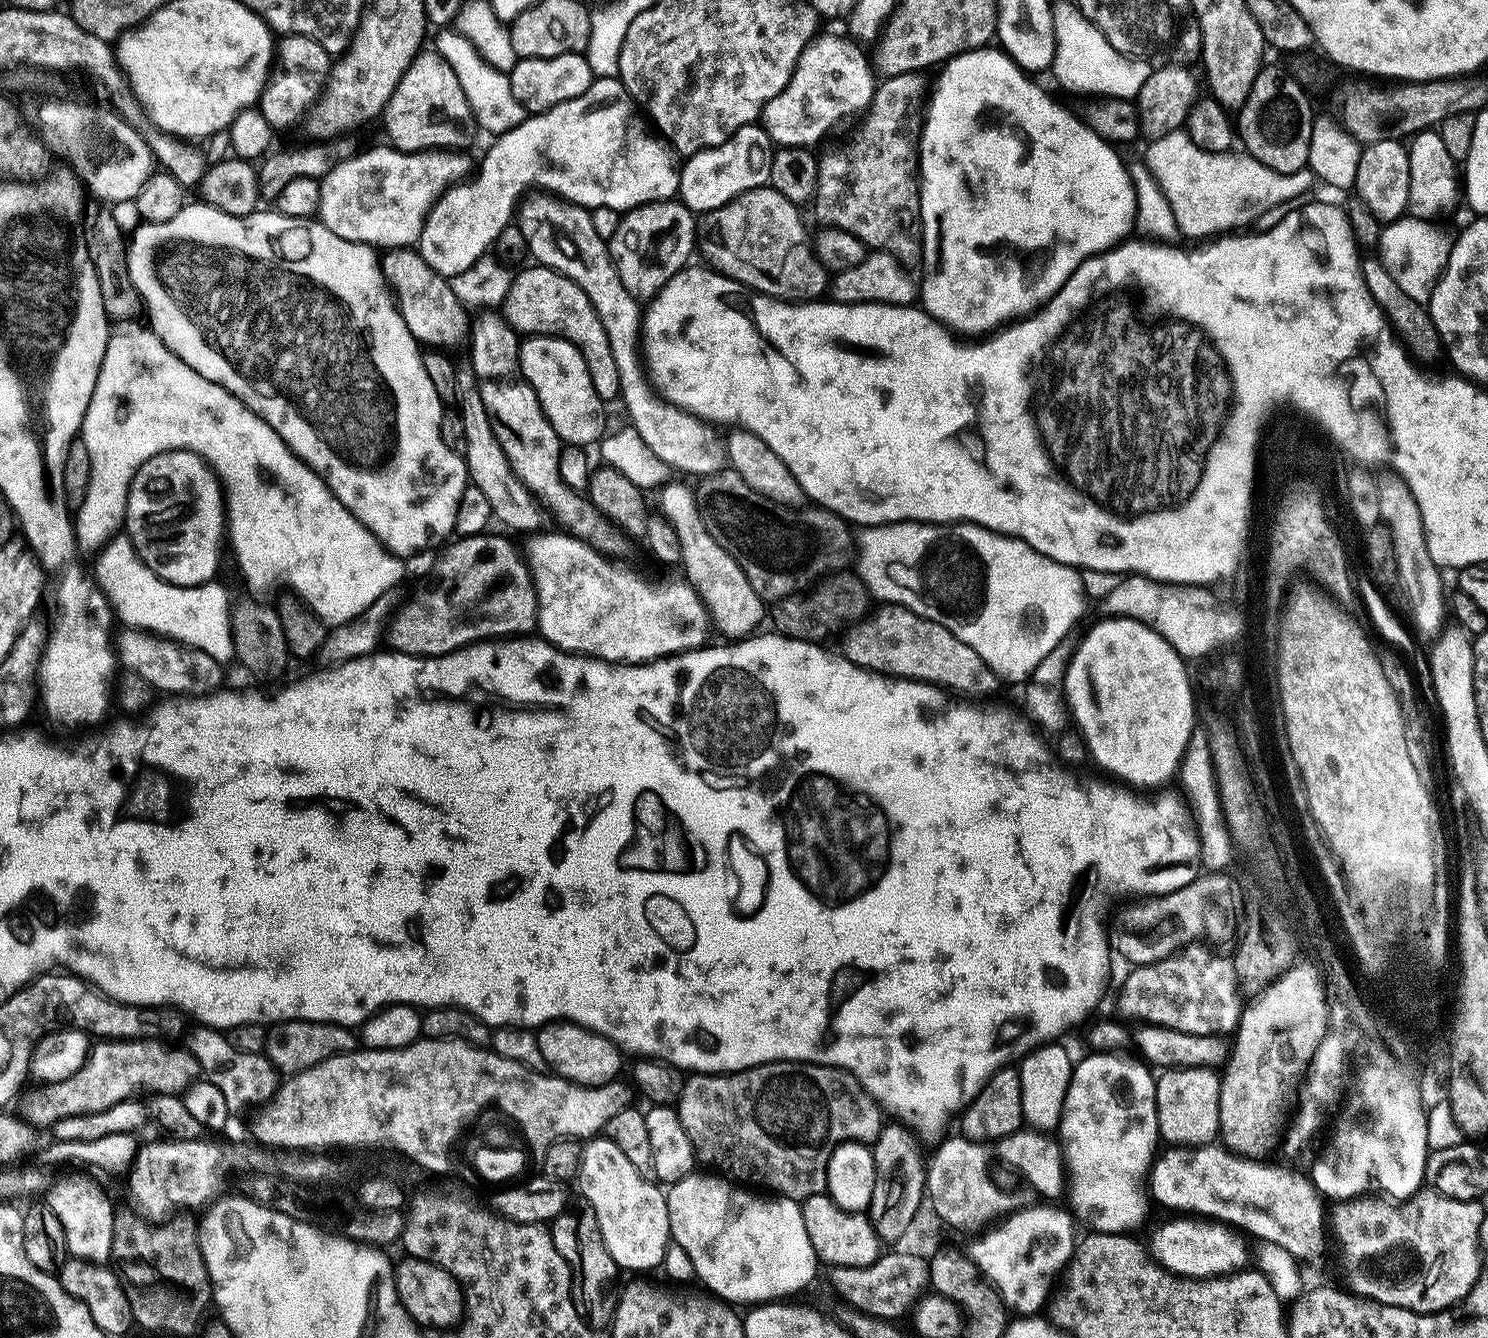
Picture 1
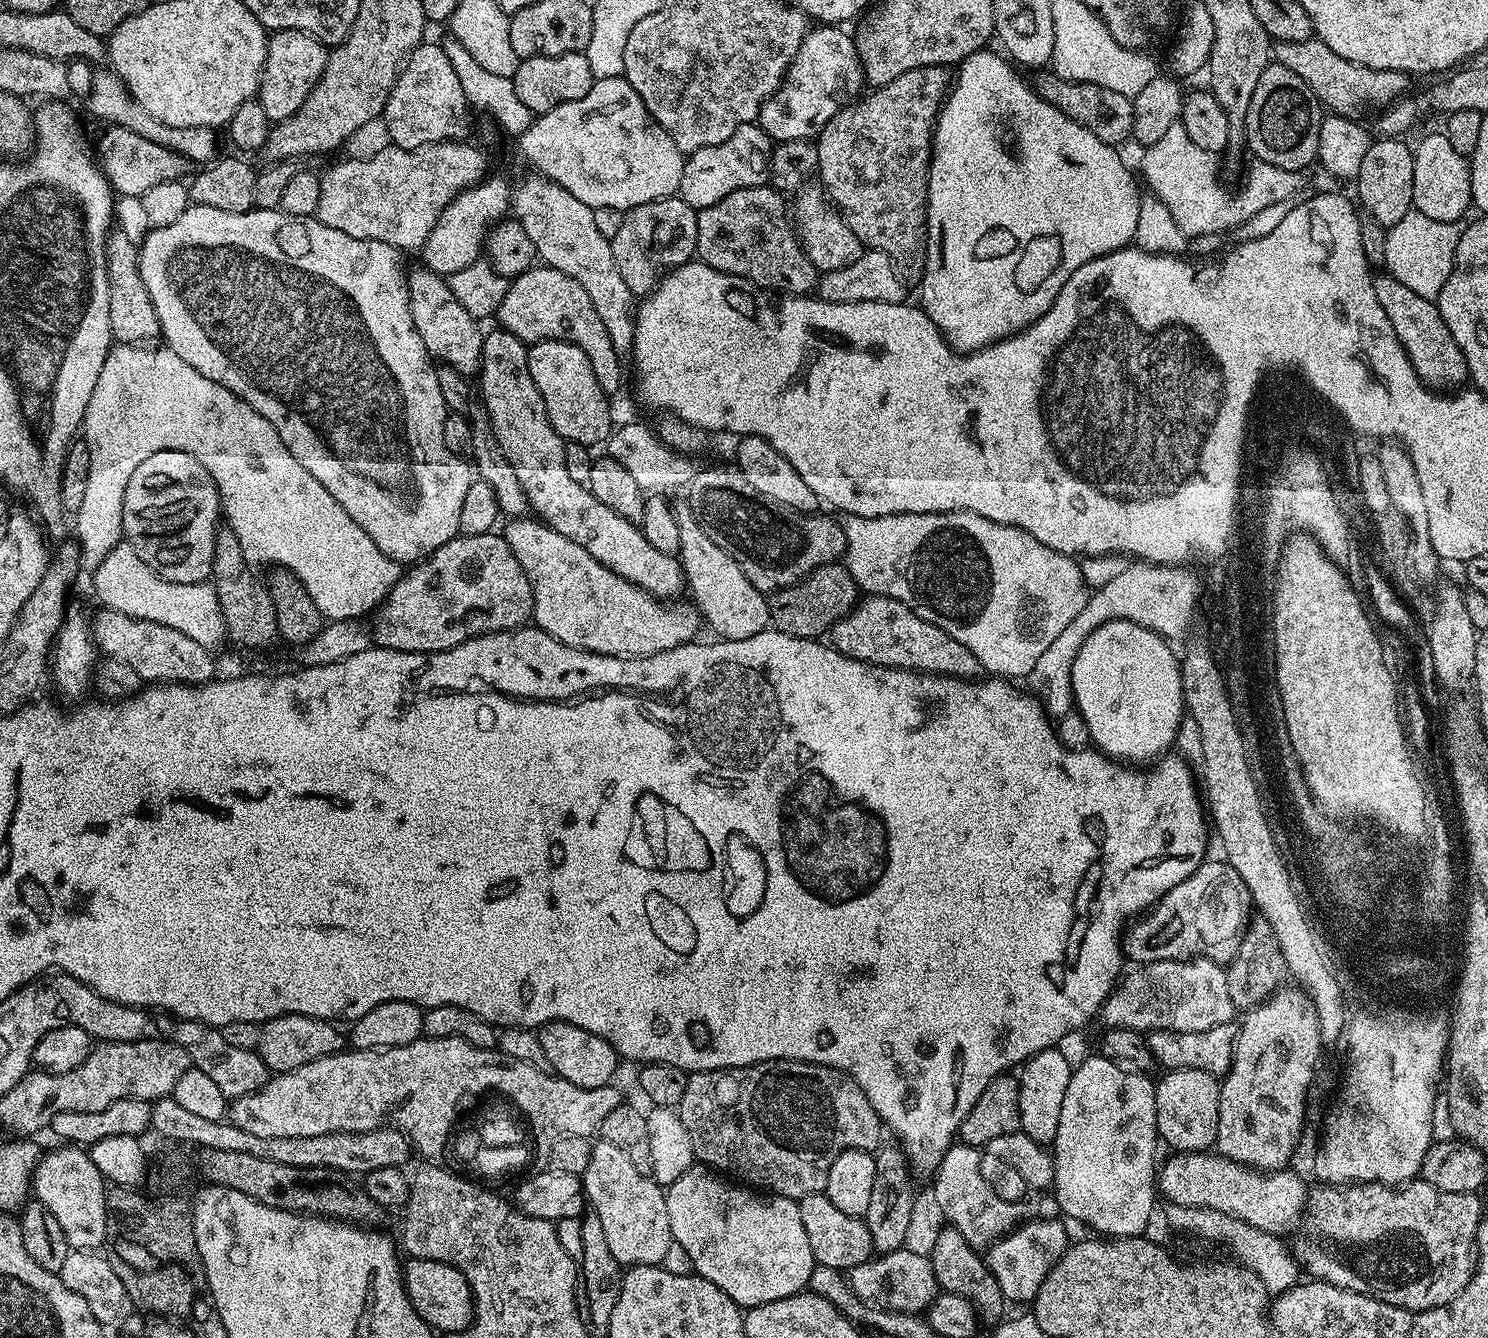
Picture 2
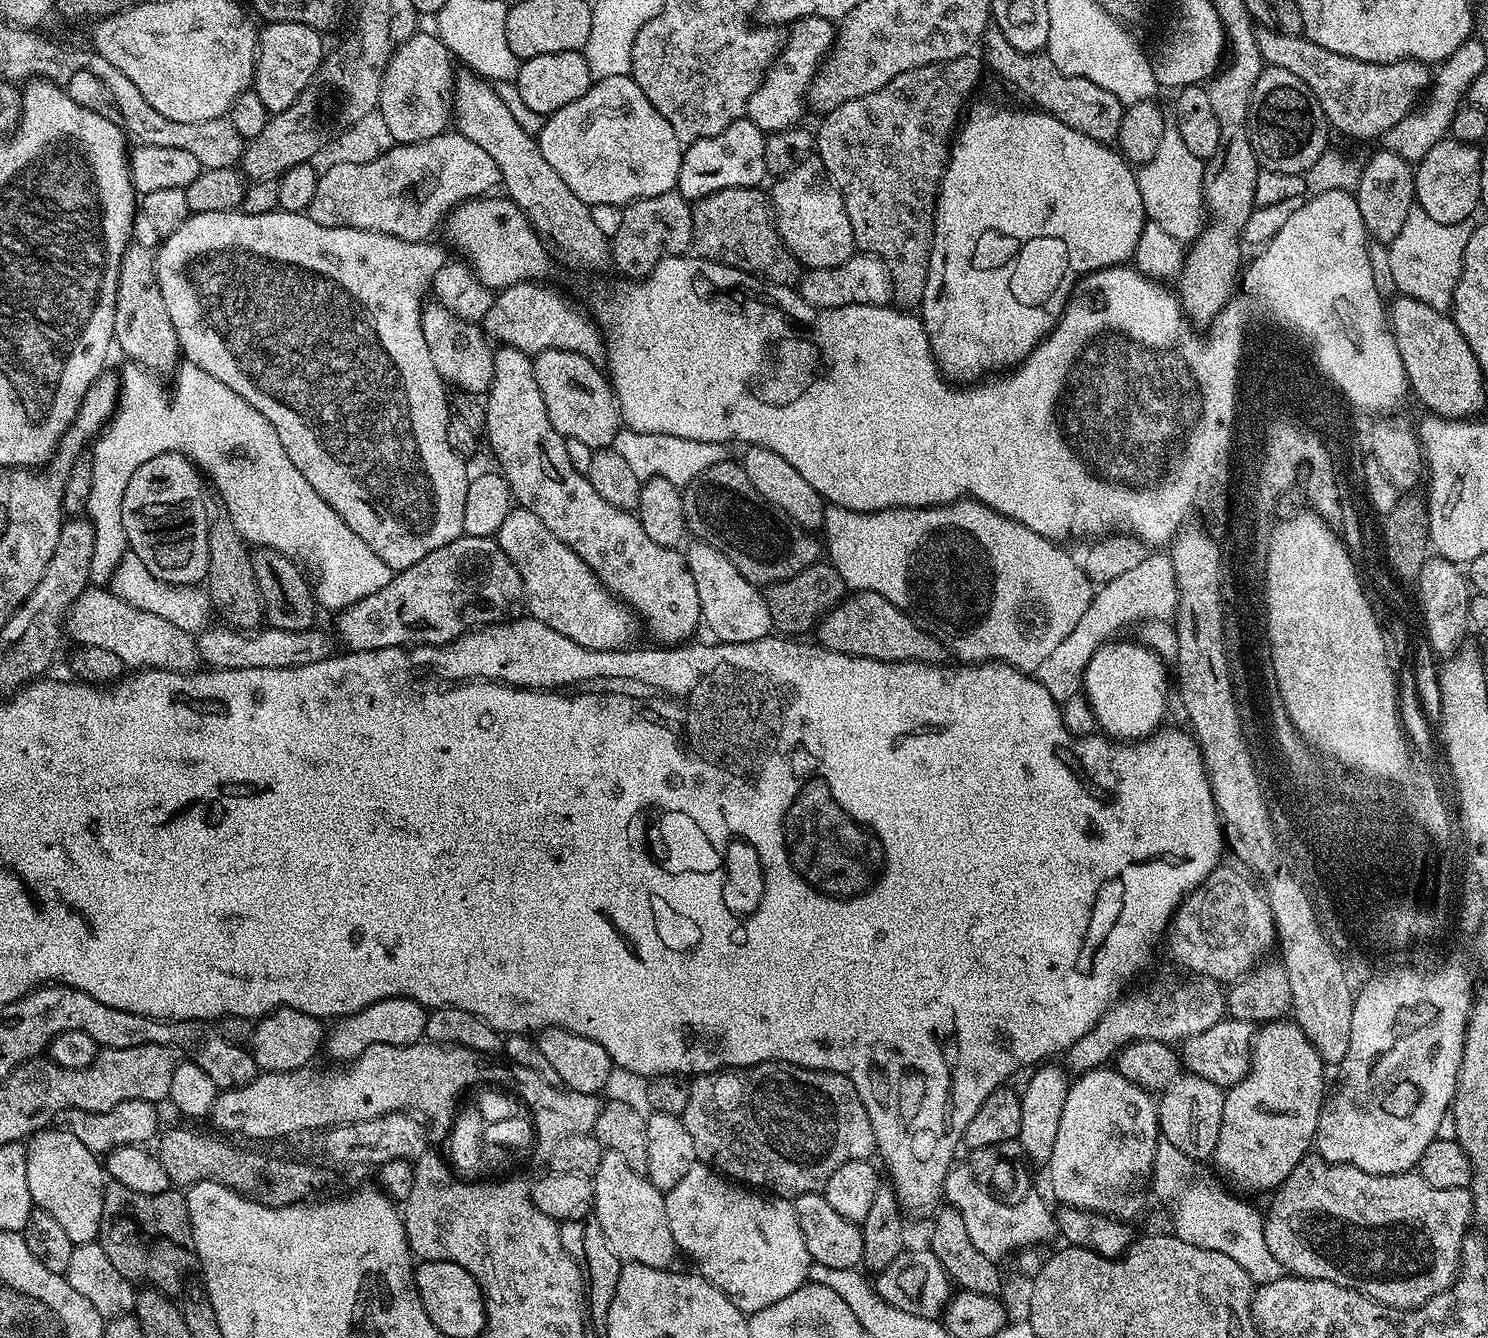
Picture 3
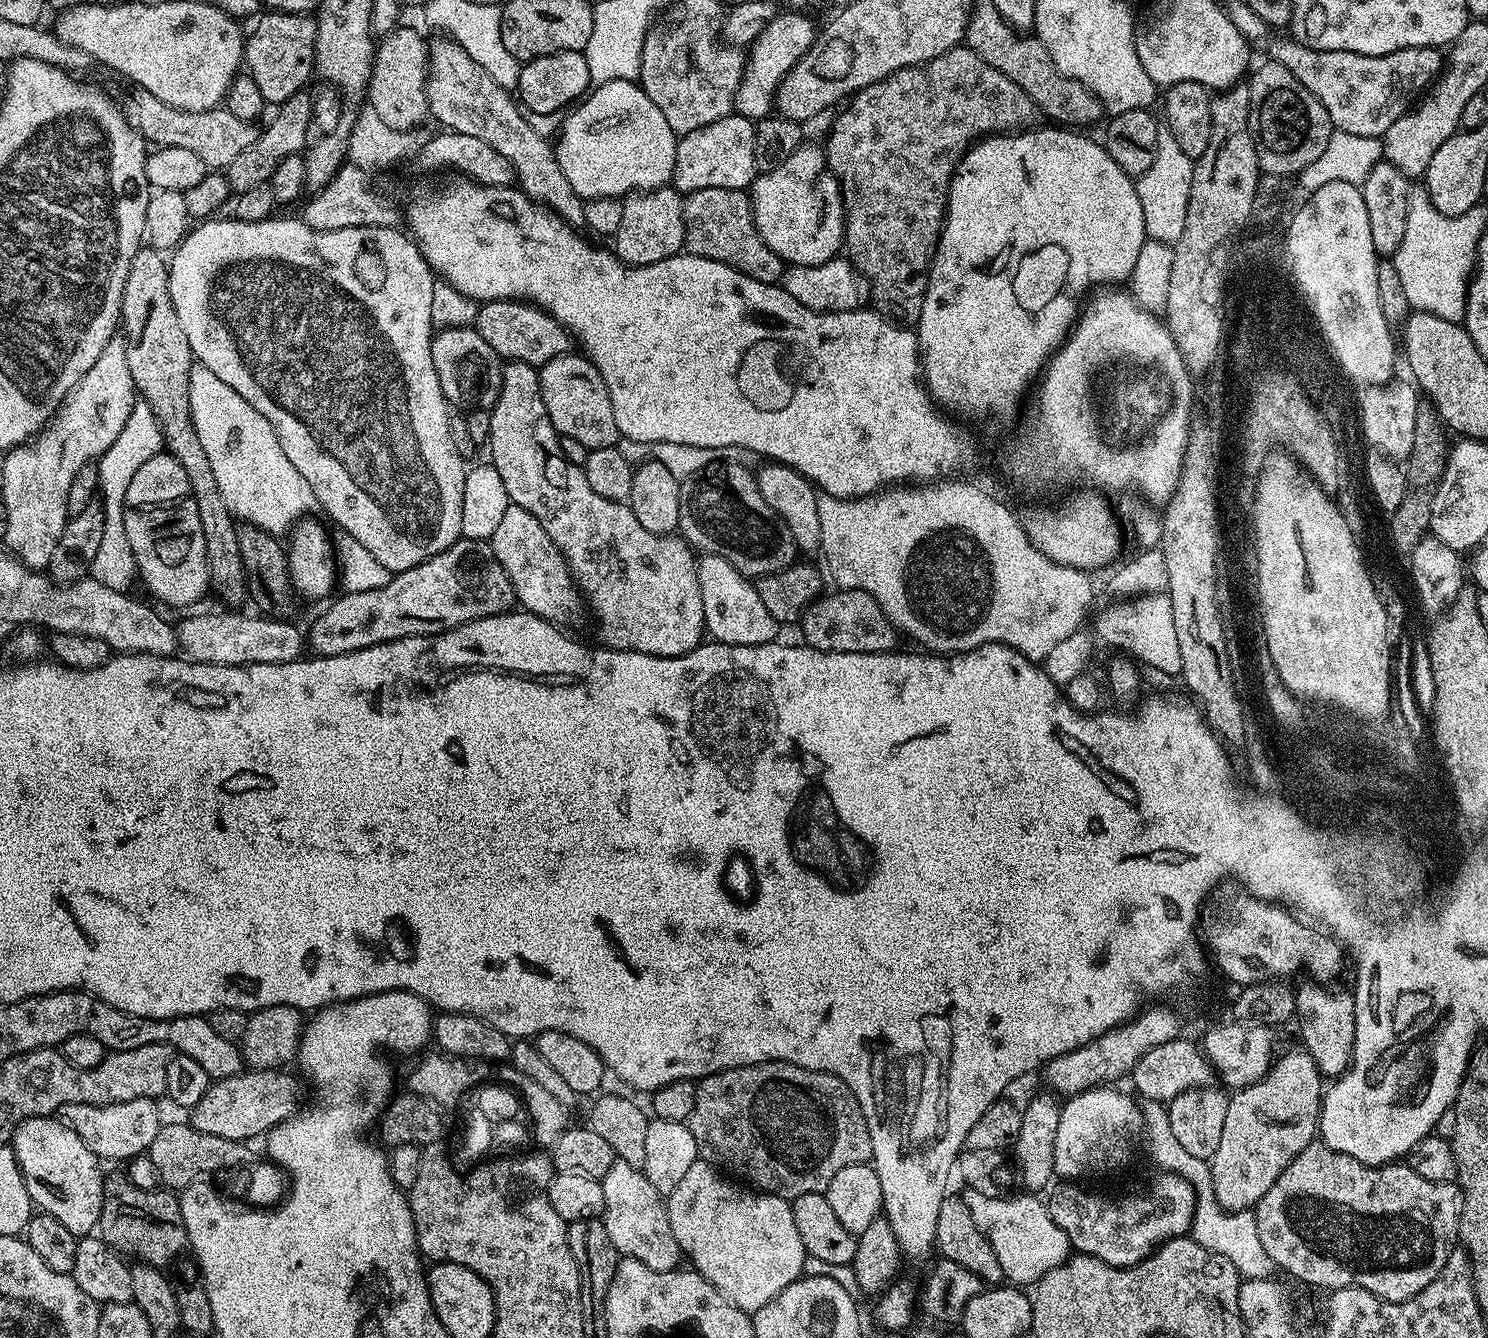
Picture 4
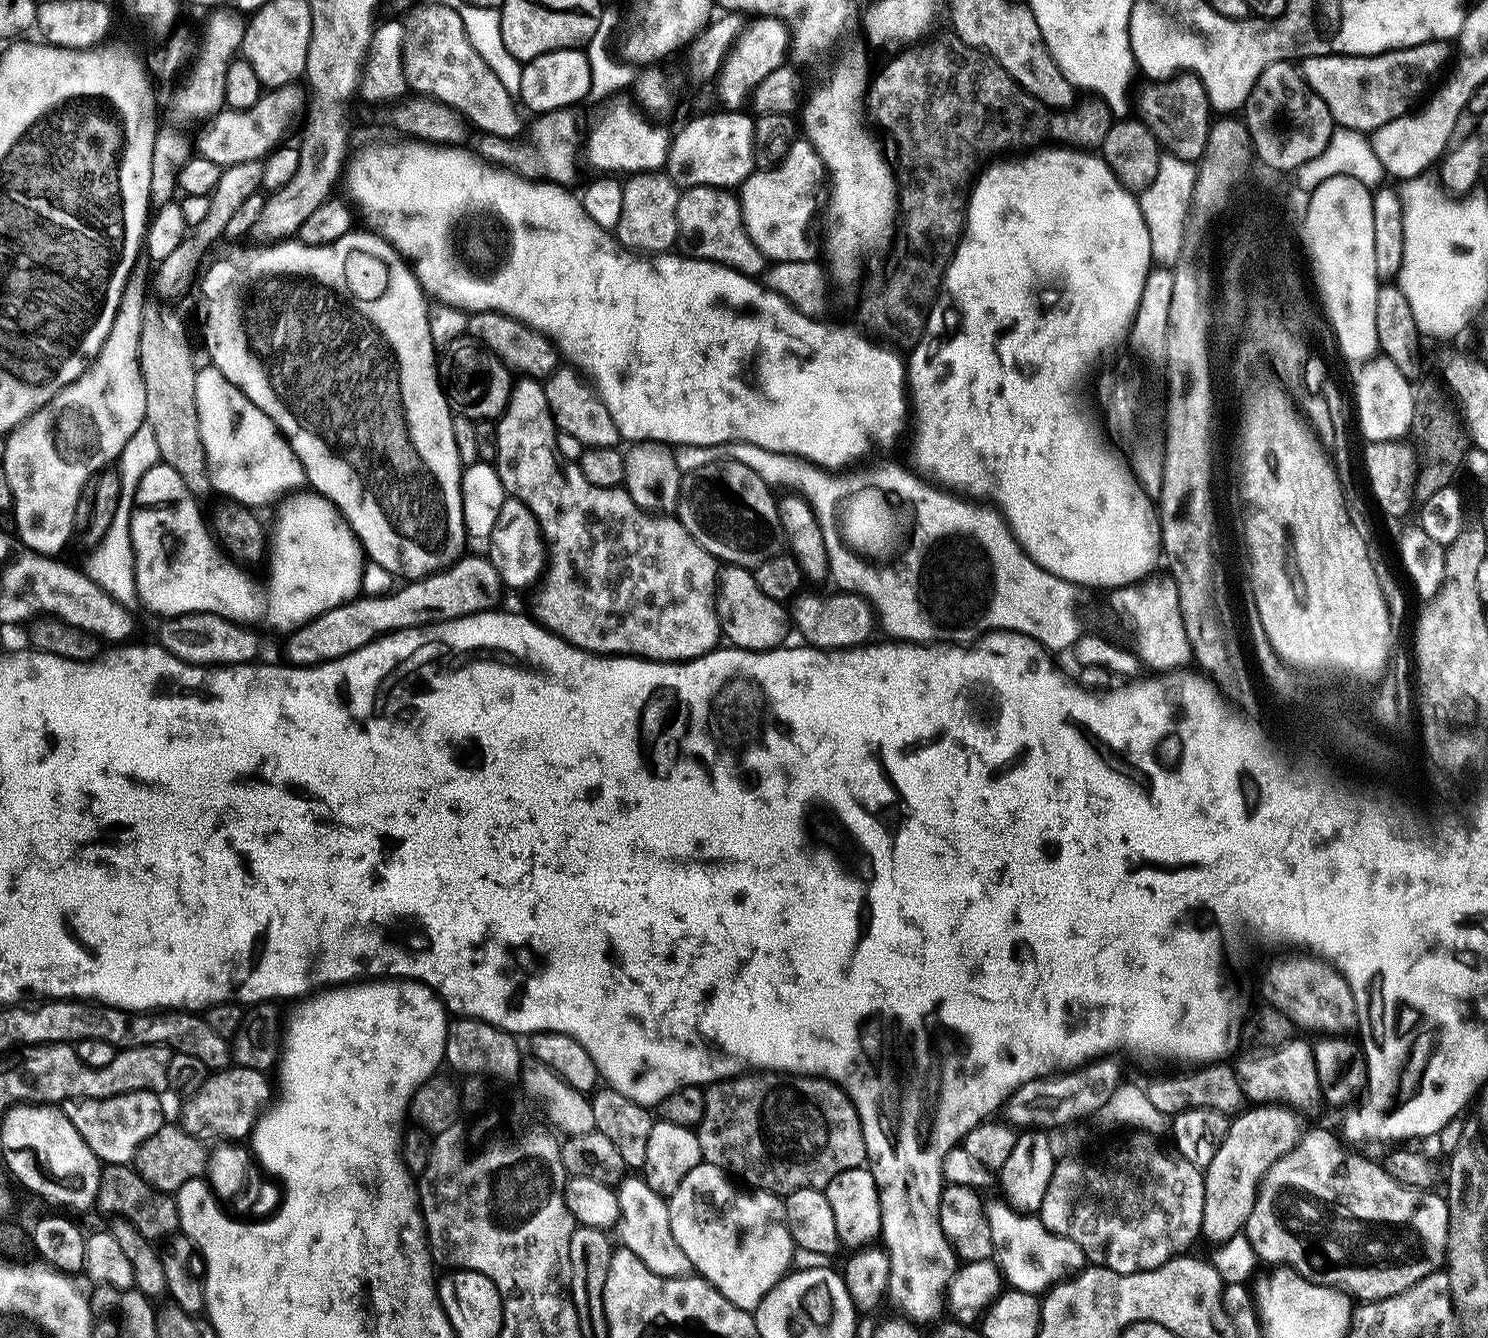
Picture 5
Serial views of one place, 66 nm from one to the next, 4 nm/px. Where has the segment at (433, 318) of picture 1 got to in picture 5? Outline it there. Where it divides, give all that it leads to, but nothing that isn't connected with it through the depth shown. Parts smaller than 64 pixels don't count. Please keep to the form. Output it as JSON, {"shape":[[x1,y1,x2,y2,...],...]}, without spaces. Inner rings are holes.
{"shape":[[471,338,447,341,445,348,448,349,442,352,443,386,453,413,473,422,495,421,508,404,514,383,513,373,490,349]]}

